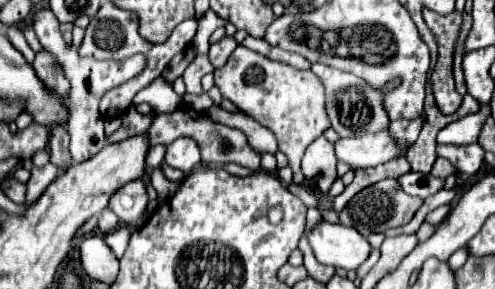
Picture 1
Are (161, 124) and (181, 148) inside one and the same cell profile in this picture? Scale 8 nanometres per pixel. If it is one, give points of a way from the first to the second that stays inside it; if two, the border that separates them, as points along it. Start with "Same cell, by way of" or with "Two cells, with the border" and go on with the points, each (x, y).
Two cells, with the border (166, 146), (180, 137), (191, 137), (198, 143), (201, 151), (201, 160)

